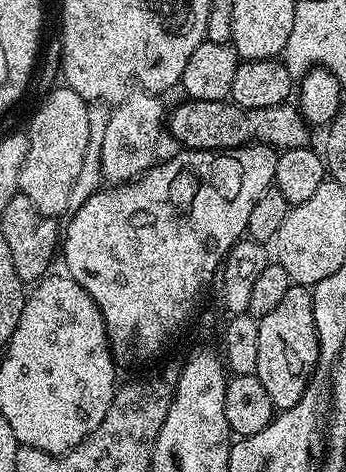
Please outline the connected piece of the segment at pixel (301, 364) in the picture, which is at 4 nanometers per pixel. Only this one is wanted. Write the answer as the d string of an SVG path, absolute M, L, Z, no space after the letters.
M292 284L285 291L281 303L269 311L269 315L258 318L257 367L255 376L261 379L269 399L273 399L276 410L293 407L305 391L315 364L319 361L317 327L313 325L313 299L306 285Z

